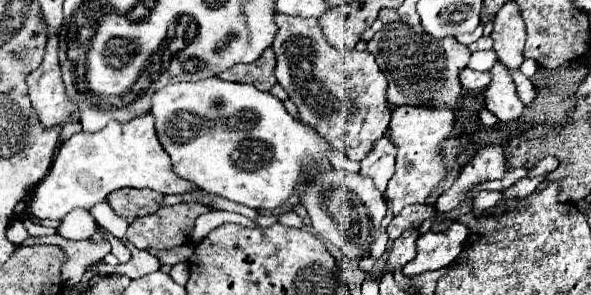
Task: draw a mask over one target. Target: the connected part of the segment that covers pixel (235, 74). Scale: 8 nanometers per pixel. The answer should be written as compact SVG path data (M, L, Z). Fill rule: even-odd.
M266 48L264 54L252 64L238 64L238 66L222 72L220 78L230 80L230 82L232 80L234 82L248 82L248 84L254 84L258 90L270 90L276 84L272 48Z

